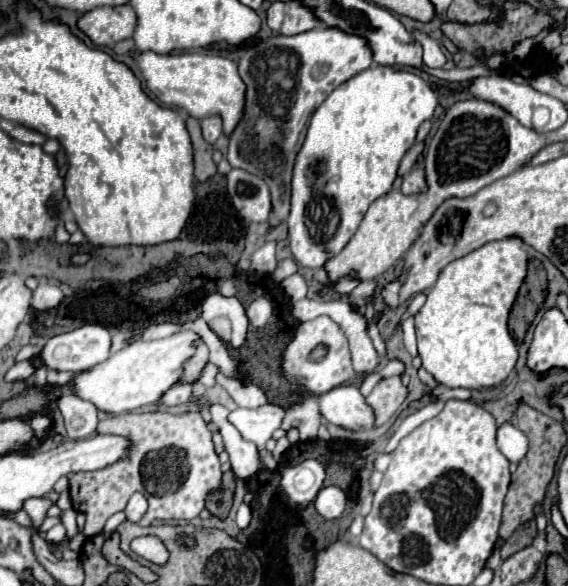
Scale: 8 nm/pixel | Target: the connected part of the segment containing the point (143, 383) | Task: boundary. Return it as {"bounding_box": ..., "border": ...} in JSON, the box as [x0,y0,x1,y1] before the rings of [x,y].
{"bounding_box":[68,330,202,414],"border":[[[182,330],[162,340],[150,340],[150,342],[134,342],[120,352],[112,354],[104,364],[96,364],[90,370],[76,376],[72,382],[68,382],[68,388],[84,398],[96,404],[98,410],[110,412],[110,414],[122,414],[132,412],[150,404],[156,404],[164,398],[164,394],[174,388],[186,370],[186,362],[196,354],[194,342],[202,340],[198,332],[194,330]]]}

